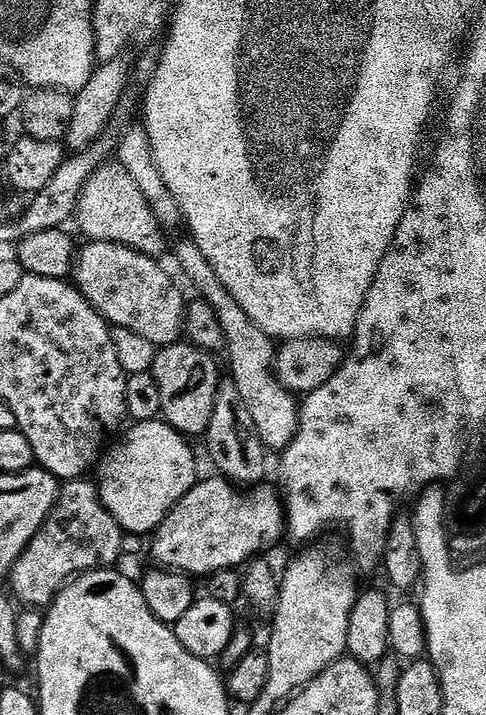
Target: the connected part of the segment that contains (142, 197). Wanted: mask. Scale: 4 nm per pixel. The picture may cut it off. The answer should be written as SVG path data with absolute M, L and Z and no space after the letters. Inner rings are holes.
M105 162L90 174L76 207L74 224L80 227L82 235L88 236L84 238L89 241L121 244L153 258L160 258L166 252L164 229L158 218L154 218L154 210L150 210L146 194L138 190L138 182L134 182L118 162Z

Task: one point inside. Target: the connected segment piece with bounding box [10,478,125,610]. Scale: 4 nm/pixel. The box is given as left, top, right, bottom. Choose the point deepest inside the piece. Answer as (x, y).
(81, 535)

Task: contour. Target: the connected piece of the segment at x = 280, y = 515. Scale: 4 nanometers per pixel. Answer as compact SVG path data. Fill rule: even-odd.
M223 478L204 480L193 484L183 498L172 507L172 511L160 527L156 529L152 540L152 556L159 567L164 570L183 573L189 578L207 578L218 570L227 568L239 569L247 565L253 558L264 554L267 548L272 548L280 539L286 536L286 517L284 501L281 493L265 486L256 486L251 490L241 490L232 481Z

